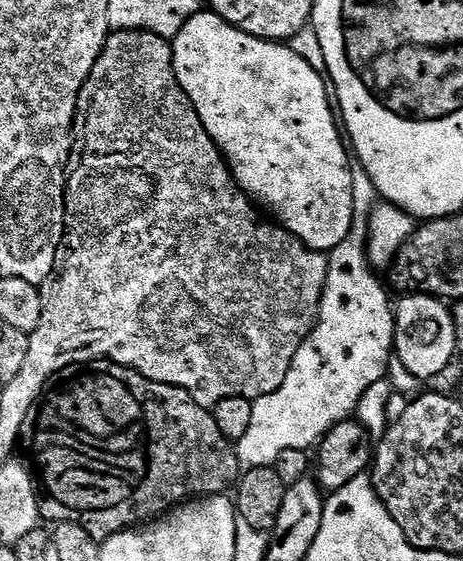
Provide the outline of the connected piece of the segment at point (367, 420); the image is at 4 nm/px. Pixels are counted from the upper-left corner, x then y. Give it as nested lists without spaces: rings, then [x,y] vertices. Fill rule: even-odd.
[[[357,158],[351,160],[351,172],[353,173],[353,225],[349,229],[349,233],[345,237],[345,241],[341,241],[341,245],[337,245],[329,252],[327,261],[327,280],[325,281],[325,289],[321,297],[321,305],[319,306],[319,318],[315,327],[309,333],[309,337],[301,345],[301,349],[297,349],[297,357],[293,361],[293,365],[289,369],[289,373],[285,377],[285,381],[281,385],[281,389],[277,389],[273,393],[269,393],[265,397],[256,399],[253,402],[253,422],[249,424],[249,429],[245,432],[245,437],[241,437],[235,443],[235,452],[239,458],[239,465],[243,471],[252,471],[258,467],[274,467],[277,457],[281,457],[281,453],[285,453],[285,449],[301,449],[307,451],[314,448],[319,440],[327,434],[333,425],[342,423],[343,420],[352,418],[356,414],[355,410],[359,407],[357,418],[367,431],[371,432],[372,436],[382,436],[383,432],[387,430],[389,422],[386,417],[386,405],[393,392],[393,388],[385,378],[388,374],[388,367],[390,365],[393,352],[395,350],[395,313],[393,310],[393,303],[387,300],[387,291],[379,284],[380,276],[377,274],[374,267],[371,266],[370,260],[367,259],[367,228],[369,220],[375,213],[375,204],[377,202],[377,192],[373,181],[369,177],[369,173],[361,165],[361,161]]]

